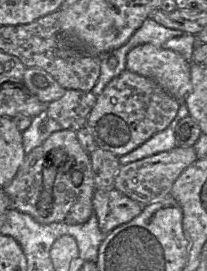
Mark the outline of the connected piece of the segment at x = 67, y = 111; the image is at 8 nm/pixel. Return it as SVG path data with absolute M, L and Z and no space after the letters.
M68 89L60 99L49 103L46 111L63 129L78 131L86 126L96 100L97 96L92 91Z

